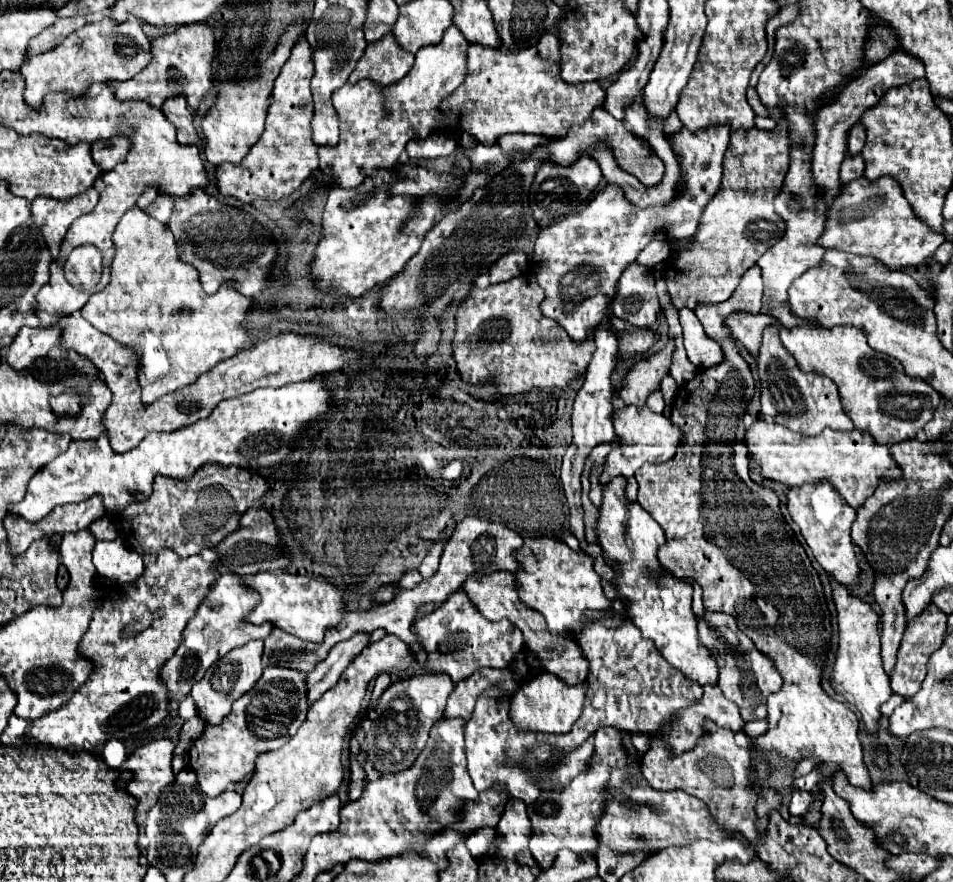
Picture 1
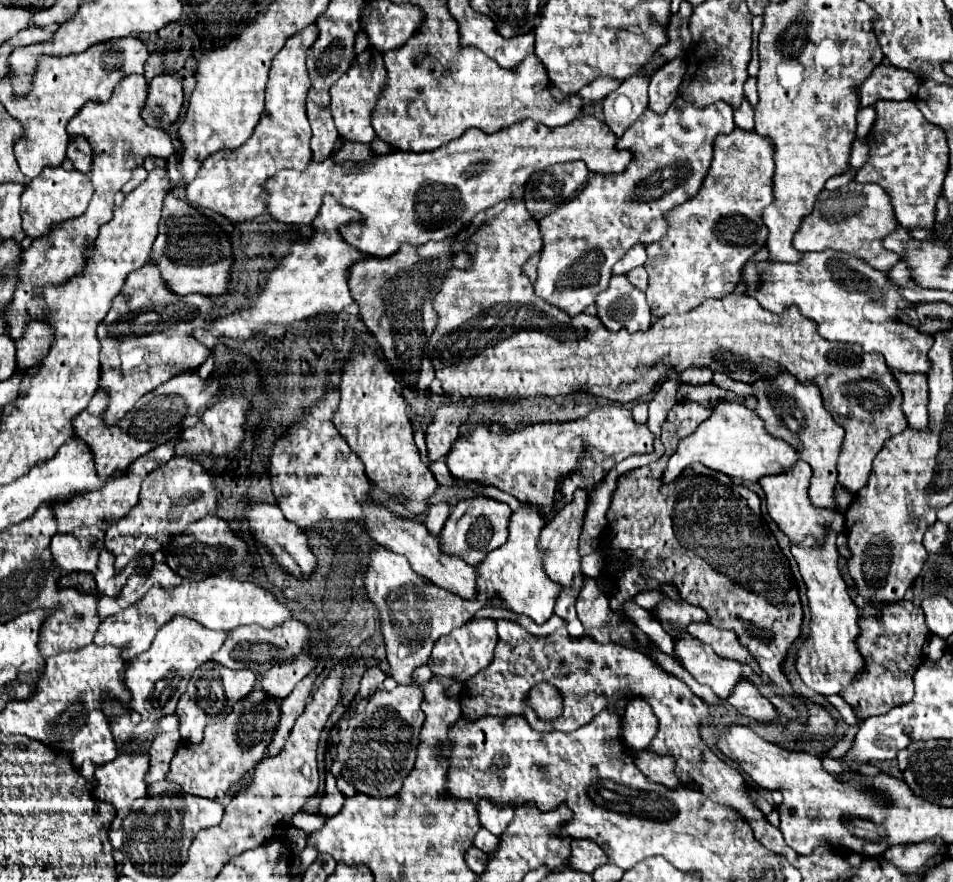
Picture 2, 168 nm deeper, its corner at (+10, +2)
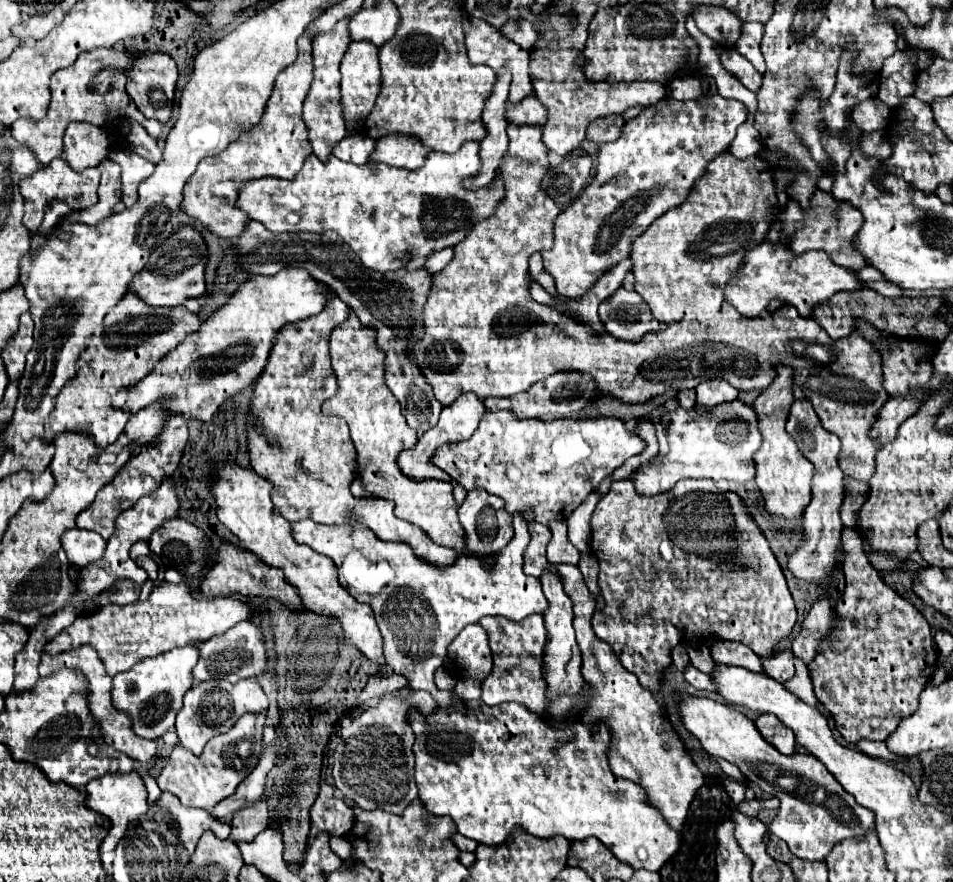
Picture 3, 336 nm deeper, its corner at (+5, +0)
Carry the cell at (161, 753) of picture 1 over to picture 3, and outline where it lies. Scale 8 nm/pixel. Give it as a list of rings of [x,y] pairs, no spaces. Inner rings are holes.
[[[130,771],[130,773],[106,773],[106,775],[90,781],[86,785],[86,791],[88,791],[88,799],[86,799],[88,809],[106,815],[112,821],[112,827],[110,827],[106,839],[100,845],[102,853],[104,851],[112,851],[116,847],[116,843],[124,837],[128,825],[148,811],[148,791],[146,791],[146,785],[144,785],[142,777],[136,771]]]

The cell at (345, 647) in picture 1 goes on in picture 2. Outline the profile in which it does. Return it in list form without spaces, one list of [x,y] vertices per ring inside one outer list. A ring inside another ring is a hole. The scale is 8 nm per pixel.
[[[311,673],[307,675],[303,681],[297,683],[297,687],[283,699],[281,703],[281,725],[277,727],[277,735],[273,735],[273,743],[269,743],[269,751],[265,751],[263,759],[277,755],[277,751],[281,751],[281,747],[285,745],[285,739],[289,735],[289,731],[293,729],[297,717],[303,713],[307,699],[315,687],[317,677]]]

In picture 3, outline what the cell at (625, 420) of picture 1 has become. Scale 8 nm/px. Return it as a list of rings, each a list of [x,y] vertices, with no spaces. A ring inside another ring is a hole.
[[[488,411],[470,439],[442,445],[434,455],[434,465],[444,469],[454,481],[458,481],[468,491],[486,489],[490,495],[504,499],[508,513],[532,511],[534,521],[542,525],[550,525],[550,521],[568,519],[570,513],[586,499],[586,495],[594,487],[598,487],[628,457],[640,455],[644,449],[646,449],[646,441],[630,433],[626,423],[618,417],[596,417],[596,419],[562,417],[554,421],[540,421],[540,419],[518,421],[508,411],[496,411],[496,413]]]

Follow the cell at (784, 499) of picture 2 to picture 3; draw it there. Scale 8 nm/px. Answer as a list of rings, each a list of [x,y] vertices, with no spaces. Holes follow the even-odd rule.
[[[778,365],[776,367],[778,377],[774,383],[760,393],[760,397],[754,403],[754,411],[758,413],[758,427],[762,429],[762,445],[754,453],[756,463],[756,485],[764,497],[766,511],[770,515],[782,517],[782,519],[798,519],[802,517],[804,509],[808,507],[812,499],[812,477],[814,477],[814,465],[802,455],[798,445],[794,445],[794,439],[786,433],[786,417],[790,411],[790,405],[794,401],[792,395],[792,369]]]

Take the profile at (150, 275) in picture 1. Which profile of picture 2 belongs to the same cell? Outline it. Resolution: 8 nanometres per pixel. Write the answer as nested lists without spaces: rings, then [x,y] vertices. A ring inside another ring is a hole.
[[[155,263],[143,265],[137,273],[129,275],[121,295],[113,299],[111,311],[97,327],[97,339],[101,343],[101,383],[99,389],[109,393],[109,407],[103,411],[103,419],[113,425],[133,409],[133,405],[145,393],[153,391],[171,377],[183,373],[185,369],[195,369],[205,363],[209,349],[193,339],[191,329],[195,317],[209,313],[213,301],[203,295],[175,295],[171,293],[157,271]],[[125,331],[169,331],[131,335]]]

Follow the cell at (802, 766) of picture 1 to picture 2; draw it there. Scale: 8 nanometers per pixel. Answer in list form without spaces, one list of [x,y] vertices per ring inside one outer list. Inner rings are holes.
[[[851,725],[851,727],[847,729],[845,737],[843,737],[841,741],[837,741],[837,743],[829,749],[829,755],[833,755],[833,757],[843,757],[843,755],[853,747],[853,741],[855,741],[857,731],[859,731],[859,725]]]

